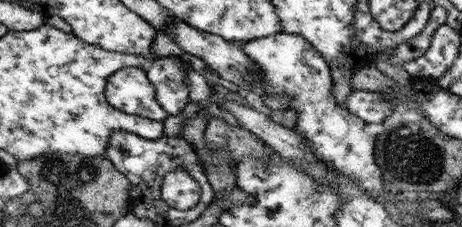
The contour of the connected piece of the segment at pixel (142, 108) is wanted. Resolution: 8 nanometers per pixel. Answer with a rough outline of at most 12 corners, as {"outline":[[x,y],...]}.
{"outline":[[119,69],[107,100],[138,117],[166,120],[147,70]]}

